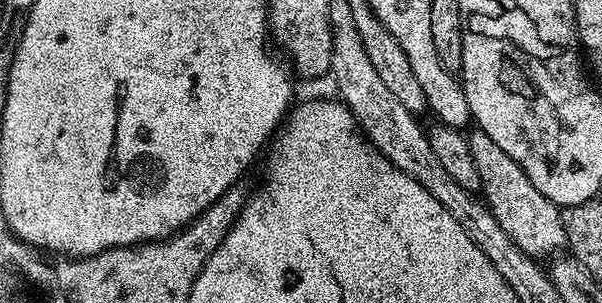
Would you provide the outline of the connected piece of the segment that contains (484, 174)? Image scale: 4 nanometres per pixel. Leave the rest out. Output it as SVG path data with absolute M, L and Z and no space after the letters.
M473 128L468 131L467 137L471 157L475 159L475 168L479 168L480 193L495 220L499 220L499 228L503 228L503 232L511 236L519 249L533 259L548 259L564 251L566 245L561 219L562 207L547 200L547 196L543 196L543 192L531 184L527 172L523 172L523 168L519 168L519 164L515 164L515 160L511 160L511 156L507 156L507 152L503 152L503 148L499 148L499 144L487 136L487 132Z

